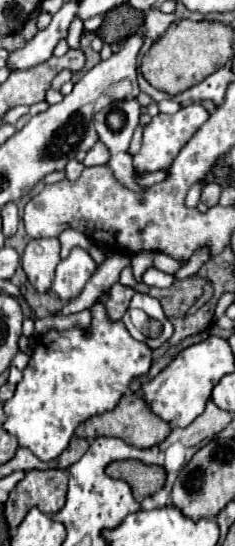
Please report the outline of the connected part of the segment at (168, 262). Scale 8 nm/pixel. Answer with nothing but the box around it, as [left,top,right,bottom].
[153,252,183,274]

